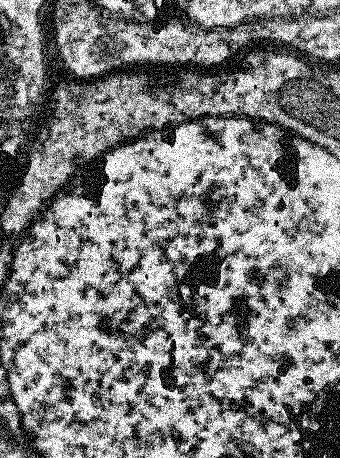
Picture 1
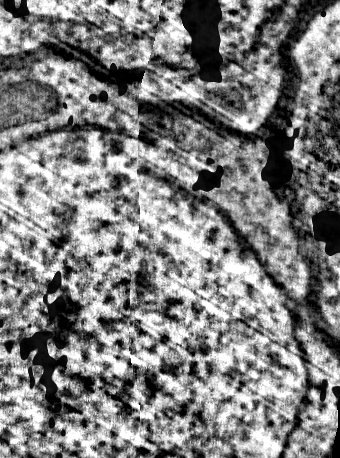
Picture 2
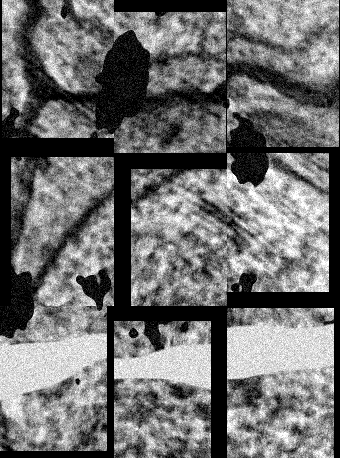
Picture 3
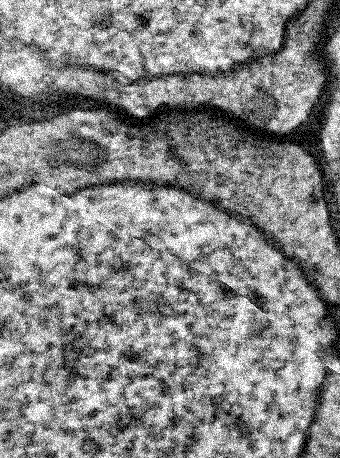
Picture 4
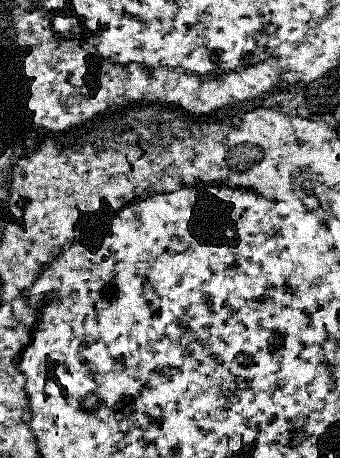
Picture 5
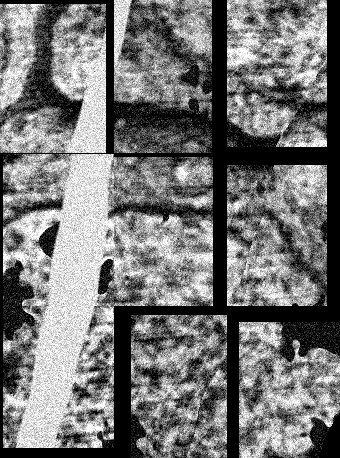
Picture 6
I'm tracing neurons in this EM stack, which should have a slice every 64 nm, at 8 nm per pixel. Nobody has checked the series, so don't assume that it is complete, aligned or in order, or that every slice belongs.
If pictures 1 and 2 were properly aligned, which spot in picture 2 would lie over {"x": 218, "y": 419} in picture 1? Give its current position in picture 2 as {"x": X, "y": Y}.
{"x": 76, "y": 427}

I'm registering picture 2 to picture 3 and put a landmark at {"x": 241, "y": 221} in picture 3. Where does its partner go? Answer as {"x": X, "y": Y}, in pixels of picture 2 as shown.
{"x": 57, "y": 218}

